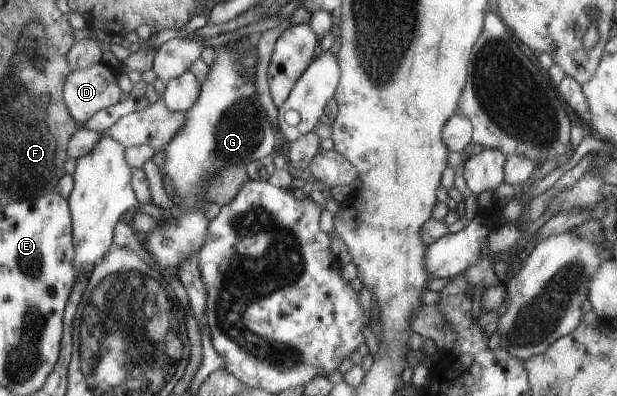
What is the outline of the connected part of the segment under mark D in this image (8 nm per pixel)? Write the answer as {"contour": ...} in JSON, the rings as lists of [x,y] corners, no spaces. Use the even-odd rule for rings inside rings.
{"contour":[[[101,61],[96,65],[69,73],[65,100],[74,121],[84,124],[101,109],[120,101],[123,91]]]}

